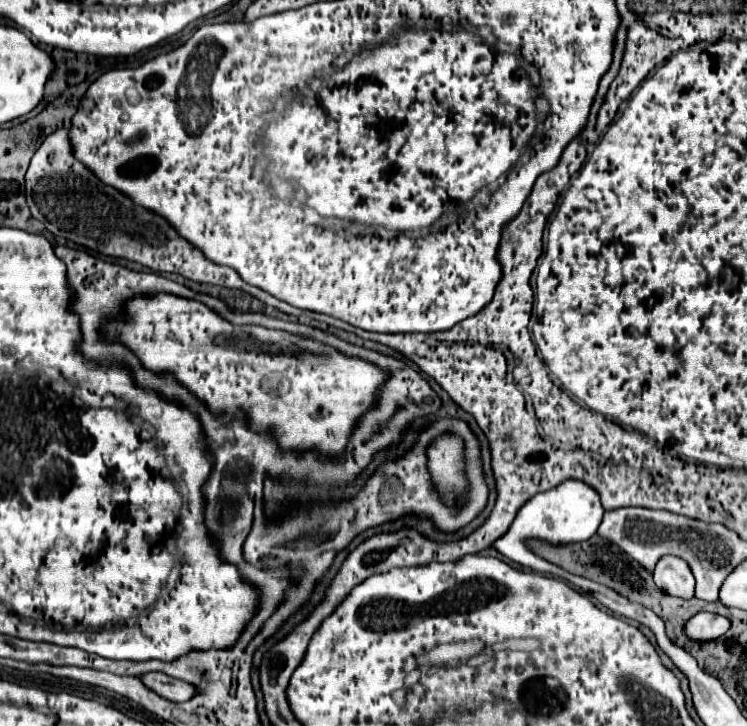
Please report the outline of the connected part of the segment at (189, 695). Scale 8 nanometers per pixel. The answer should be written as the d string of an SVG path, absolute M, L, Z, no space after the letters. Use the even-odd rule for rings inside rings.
M149 673L143 675L141 681L145 681L145 685L149 685L149 689L157 691L161 697L169 699L169 701L189 701L193 699L199 691L197 687L193 687L191 683L185 683L181 679L173 679L165 673Z

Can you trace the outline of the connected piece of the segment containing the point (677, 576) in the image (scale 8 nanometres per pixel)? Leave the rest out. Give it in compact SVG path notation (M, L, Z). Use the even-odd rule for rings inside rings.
M667 555L657 563L653 581L657 587L661 587L661 591L679 599L691 599L695 591L695 579L689 565L673 555Z

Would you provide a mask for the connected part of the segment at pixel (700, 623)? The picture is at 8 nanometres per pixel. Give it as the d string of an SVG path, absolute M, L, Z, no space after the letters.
M697 613L685 623L685 635L697 643L709 643L719 639L729 629L729 619L717 613Z

